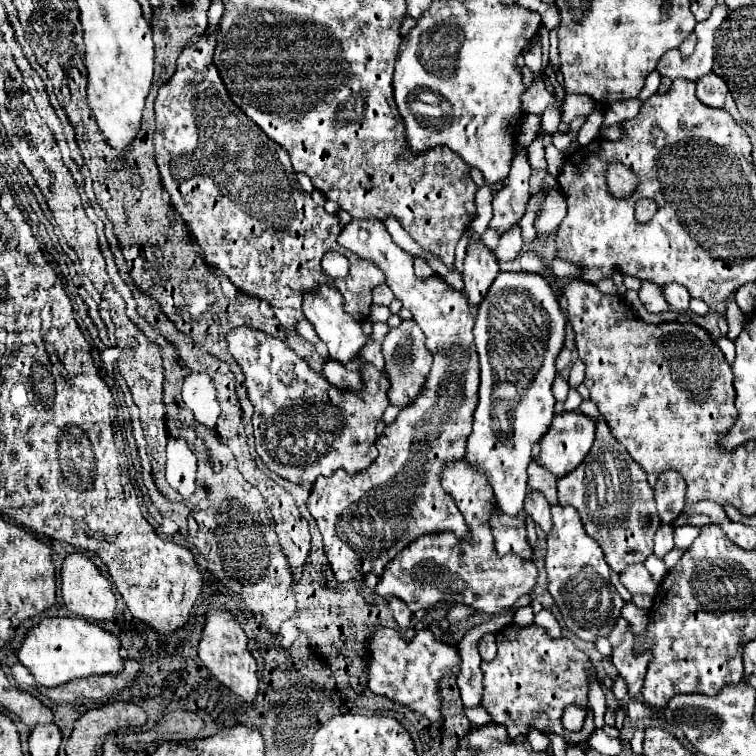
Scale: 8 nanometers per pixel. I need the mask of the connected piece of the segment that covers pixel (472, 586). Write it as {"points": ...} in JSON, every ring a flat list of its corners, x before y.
{"points":[[461,458,449,460,445,464,441,470,441,486,455,500,459,512,463,514,469,536,461,540,453,532,419,536,385,566,375,592,379,596,395,596,403,600,411,612,429,610,441,602,465,604,475,612,485,614,499,614,501,610,511,608,519,596,531,594,537,580,537,568,531,560,523,560,521,556,497,554,489,526,495,500,489,480,473,464]]}

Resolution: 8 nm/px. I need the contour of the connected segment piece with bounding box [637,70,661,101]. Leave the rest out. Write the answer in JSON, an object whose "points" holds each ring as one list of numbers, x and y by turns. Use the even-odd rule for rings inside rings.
{"points":[[655,70,647,76,645,81,645,86,642,88,641,92,639,93,639,96,637,98,639,100,647,100,651,95,657,92,658,87,660,85,661,76,660,74]]}

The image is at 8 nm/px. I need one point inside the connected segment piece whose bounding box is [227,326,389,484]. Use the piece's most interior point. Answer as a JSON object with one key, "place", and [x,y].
{"place":[304,427]}

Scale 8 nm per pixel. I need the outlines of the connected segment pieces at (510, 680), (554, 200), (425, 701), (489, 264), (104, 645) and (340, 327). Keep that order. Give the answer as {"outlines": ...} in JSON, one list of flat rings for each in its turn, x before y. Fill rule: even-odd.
{"outlines":[[[505,626,497,632,497,658,493,662,481,662,483,670,483,696,481,706,489,712,495,724,507,728,509,738,527,736,529,728,547,734,559,734,567,744,585,744,595,732,593,712,587,708,589,692,589,670,593,664,587,654,575,648,567,638,551,638,545,628,531,626],[567,704,577,704,585,708,585,724,579,732,569,732,561,724,561,714]],[[549,190,535,218,537,238,547,240,551,234,555,234,563,218,565,218,565,196,561,196,561,190]],[[375,628,373,636,367,642,369,650,369,684,367,688,373,694,387,696,389,700,401,702,403,706,425,714,431,722,441,720,441,700,437,696,439,680,445,672,459,672,459,656,453,646,437,644,429,630,417,632,413,640,399,638,397,630]],[[471,242,467,248,465,270,463,270,465,292,471,308,477,308,481,304,497,274,499,274,499,264,493,258,493,252,485,248,481,242]],[[43,618,27,632,19,650,19,662,45,688,97,674,119,674,125,666,119,656,119,638,83,618]],[[319,284,315,290,303,294,303,314,315,326,317,336,327,344,329,356,341,364,347,364,351,358,355,358,367,342,361,332,361,322,353,320,353,316,343,312,343,296,331,284]]]}

